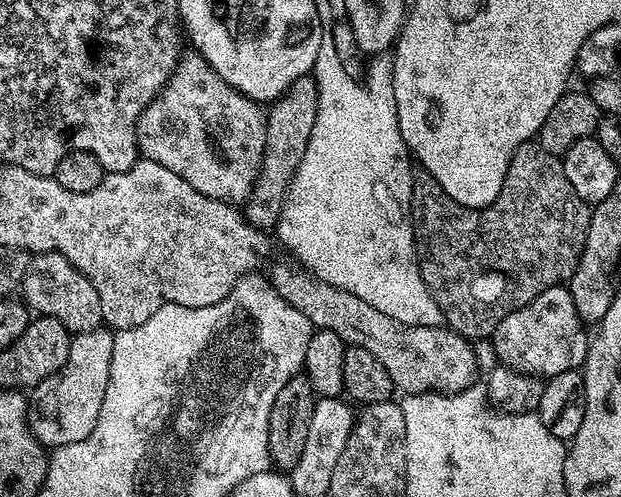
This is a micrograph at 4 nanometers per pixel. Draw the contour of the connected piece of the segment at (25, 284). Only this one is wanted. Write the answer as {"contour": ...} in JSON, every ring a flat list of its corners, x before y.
{"contour":[[35,254,28,259,26,275,19,287,20,297,34,315,54,318,69,330,70,335,96,330,103,322,99,292,83,272,79,272,61,254]]}

